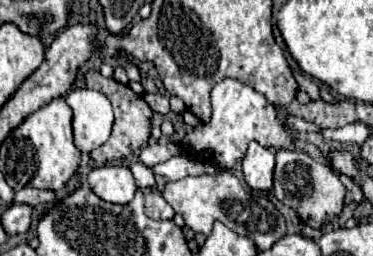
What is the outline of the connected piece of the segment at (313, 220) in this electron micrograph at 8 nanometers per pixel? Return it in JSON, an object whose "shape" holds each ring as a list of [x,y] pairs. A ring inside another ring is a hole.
{"shape":[[[277,150],[275,160],[277,166],[273,178],[273,194],[279,202],[283,202],[287,208],[293,208],[311,228],[321,228],[323,224],[339,216],[345,204],[347,190],[327,164],[321,164],[313,160],[309,154],[297,150]]]}

